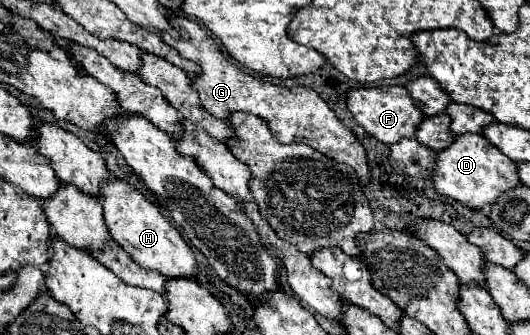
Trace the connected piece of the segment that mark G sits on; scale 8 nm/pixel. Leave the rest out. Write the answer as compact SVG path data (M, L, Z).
M179 18L179 34L181 38L175 40L169 34L163 34L161 38L173 46L183 58L197 62L203 68L203 74L193 80L193 88L199 92L199 100L207 112L211 112L215 118L227 120L233 112L247 112L263 118L269 124L271 134L281 142L281 144L293 144L293 142L305 142L311 144L315 150L321 154L349 164L357 174L361 186L367 186L371 180L369 174L369 164L367 164L367 154L365 148L359 144L355 134L341 124L341 120L335 116L333 110L325 104L323 98L311 88L297 86L297 88L285 88L281 84L271 84L271 82L261 82L259 78L245 74L243 68L237 64L231 64L217 42L207 34L205 28L201 28L197 22Z

